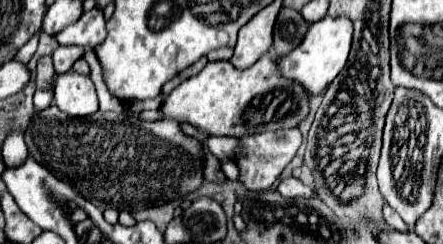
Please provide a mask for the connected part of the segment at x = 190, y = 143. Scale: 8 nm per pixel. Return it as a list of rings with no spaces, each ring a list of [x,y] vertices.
[[[55,105],[31,115],[29,127],[25,131],[25,143],[29,155],[43,167],[51,171],[57,179],[69,183],[79,195],[95,203],[101,211],[117,209],[137,213],[149,207],[165,205],[173,199],[181,199],[197,191],[203,183],[203,165],[205,165],[205,145],[195,137],[189,137],[181,127],[171,119],[161,121],[141,121],[137,117],[109,113],[93,113],[89,117],[69,117],[59,111]]]

